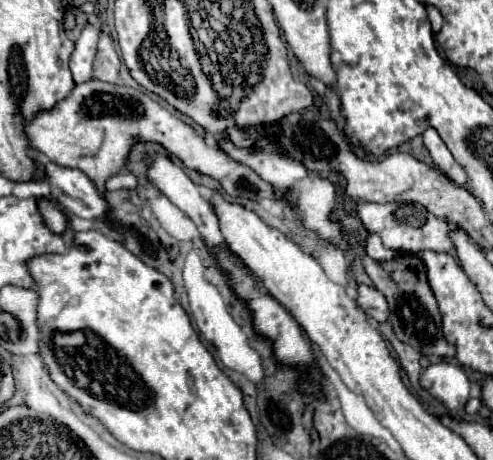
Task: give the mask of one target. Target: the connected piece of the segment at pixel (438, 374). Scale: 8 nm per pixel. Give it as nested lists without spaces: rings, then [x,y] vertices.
[[[446,361],[428,365],[420,375],[420,383],[448,409],[462,407],[470,399],[470,381],[460,365],[452,365]]]

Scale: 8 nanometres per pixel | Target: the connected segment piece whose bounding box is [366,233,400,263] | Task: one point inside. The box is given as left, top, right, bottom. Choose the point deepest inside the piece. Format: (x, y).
(374, 248)

